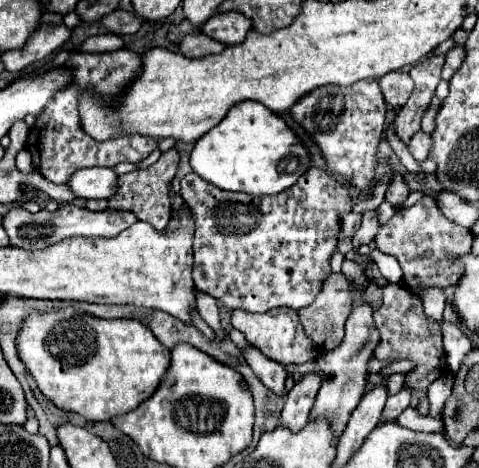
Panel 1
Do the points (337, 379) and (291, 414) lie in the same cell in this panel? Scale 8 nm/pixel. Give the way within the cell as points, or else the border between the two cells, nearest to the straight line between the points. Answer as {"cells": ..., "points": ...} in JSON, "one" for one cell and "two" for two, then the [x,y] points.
{"cells":"two","points":[[309,420],[309,414],[312,410],[316,395],[320,390],[321,384],[323,383]]}

